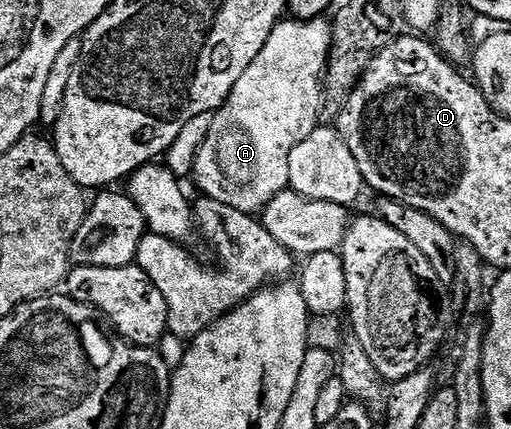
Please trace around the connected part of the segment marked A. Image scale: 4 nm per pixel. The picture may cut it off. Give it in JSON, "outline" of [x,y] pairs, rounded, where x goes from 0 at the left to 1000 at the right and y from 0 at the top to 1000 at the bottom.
{"outline":[[[636,37],[622,40],[616,49],[552,44],[536,61],[532,82],[524,82],[524,100],[517,100],[509,128],[501,128],[501,138],[493,138],[485,166],[477,166],[477,175],[470,175],[462,203],[454,203],[454,212],[446,221],[442,238],[417,266],[411,305],[387,354],[387,368],[380,382],[376,422],[387,429],[387,441],[399,457],[413,459],[413,471],[419,478],[438,478],[444,487],[460,487],[472,497],[505,501],[511,499],[524,471],[542,450],[552,450],[564,438],[568,429],[568,420],[564,417],[564,371],[577,343],[587,333],[595,333],[595,324],[603,324],[603,315],[611,315],[611,305],[624,298],[626,282],[622,282],[622,270],[632,270],[634,263],[634,182],[638,175],[638,147],[646,138],[646,114],[652,100],[654,72],[648,51]]]}

